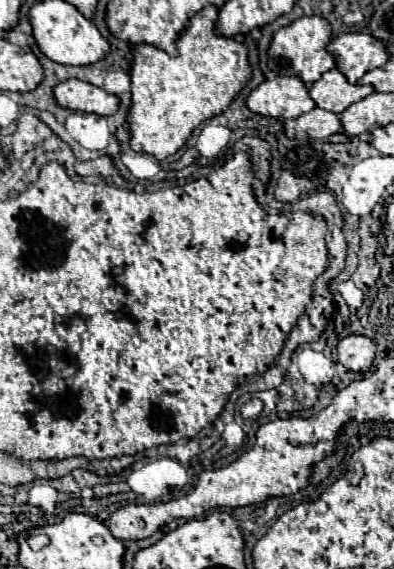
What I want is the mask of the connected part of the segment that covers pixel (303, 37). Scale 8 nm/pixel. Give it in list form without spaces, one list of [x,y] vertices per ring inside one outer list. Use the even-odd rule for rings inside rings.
[[[303,16],[303,18],[295,20],[289,26],[283,26],[281,30],[277,30],[273,34],[273,40],[271,40],[271,46],[269,46],[269,52],[267,52],[269,54],[267,66],[275,74],[297,76],[305,84],[313,84],[321,78],[321,74],[335,68],[333,56],[327,52],[329,42],[331,42],[329,22],[325,18],[319,18],[319,16]]]

